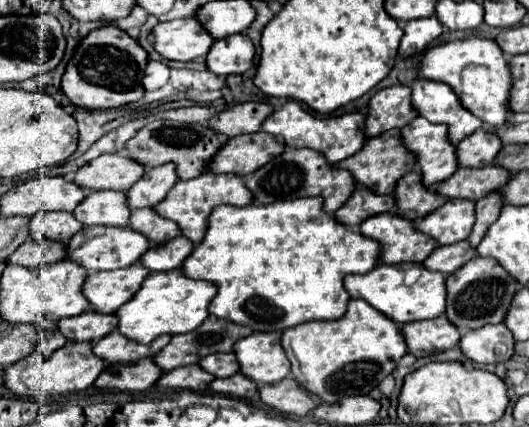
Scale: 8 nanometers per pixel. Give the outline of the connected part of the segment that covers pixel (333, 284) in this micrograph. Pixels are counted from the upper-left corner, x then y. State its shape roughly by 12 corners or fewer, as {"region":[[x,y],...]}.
{"region":[[320,198],[214,208],[180,272],[274,332],[344,316],[378,242]]}

